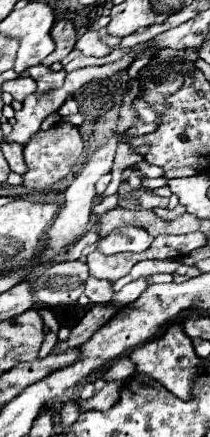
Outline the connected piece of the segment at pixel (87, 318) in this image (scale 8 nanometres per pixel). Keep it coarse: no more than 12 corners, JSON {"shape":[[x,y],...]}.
{"shape":[[94,304],[72,328],[68,340],[52,352],[60,354],[84,344],[112,318],[110,304]]}

